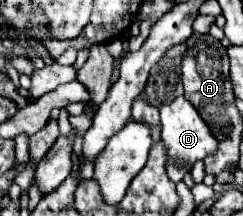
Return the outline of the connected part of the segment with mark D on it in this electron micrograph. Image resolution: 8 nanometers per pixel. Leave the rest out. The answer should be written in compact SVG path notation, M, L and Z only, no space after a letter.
M183 96L175 98L171 104L161 106L159 112L161 112L161 140L165 144L167 154L165 170L173 182L181 182L183 176L191 172L197 160L203 160L213 150L217 150L217 140L211 136L211 130L205 126L205 122L201 122L201 116L197 116L193 104L189 104L189 100L185 100Z

